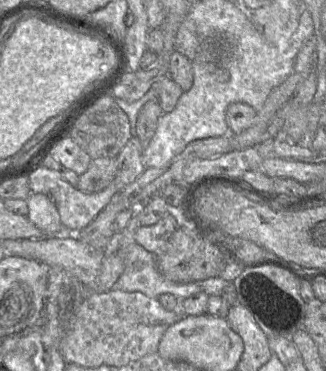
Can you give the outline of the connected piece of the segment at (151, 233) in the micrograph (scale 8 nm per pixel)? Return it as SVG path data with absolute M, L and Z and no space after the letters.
M167 212L156 224L140 226L135 233L135 241L153 254L161 254L168 249L168 241L177 230L175 217Z

